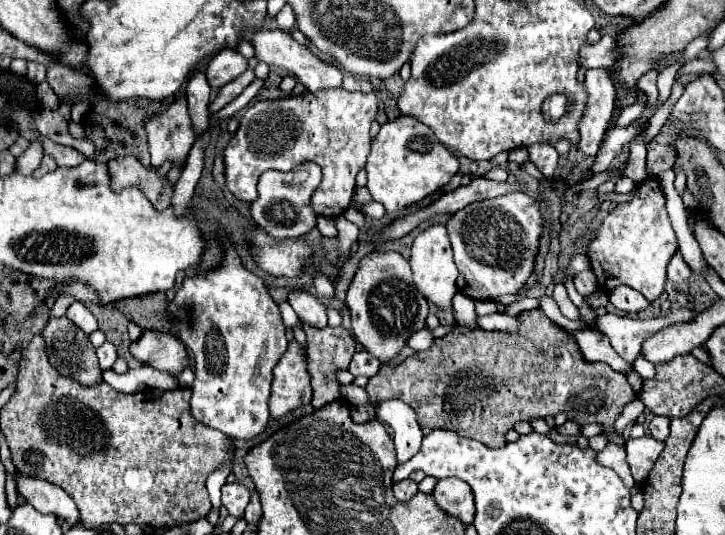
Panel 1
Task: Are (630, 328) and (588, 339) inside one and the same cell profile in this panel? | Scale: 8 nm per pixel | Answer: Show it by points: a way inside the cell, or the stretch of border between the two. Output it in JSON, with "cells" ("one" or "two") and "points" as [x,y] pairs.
{"cells":"two","points":[[595,327],[599,332],[606,335],[614,351],[622,359],[633,364]]}

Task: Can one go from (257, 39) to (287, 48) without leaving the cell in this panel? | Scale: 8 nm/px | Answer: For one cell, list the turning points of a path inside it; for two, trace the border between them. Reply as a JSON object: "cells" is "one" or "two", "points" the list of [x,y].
{"cells":"one","points":[[272,40]]}

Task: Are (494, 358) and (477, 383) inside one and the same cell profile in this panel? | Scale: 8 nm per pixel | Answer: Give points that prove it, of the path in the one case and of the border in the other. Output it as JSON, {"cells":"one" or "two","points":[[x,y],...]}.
{"cells":"one","points":[[487,371]]}

